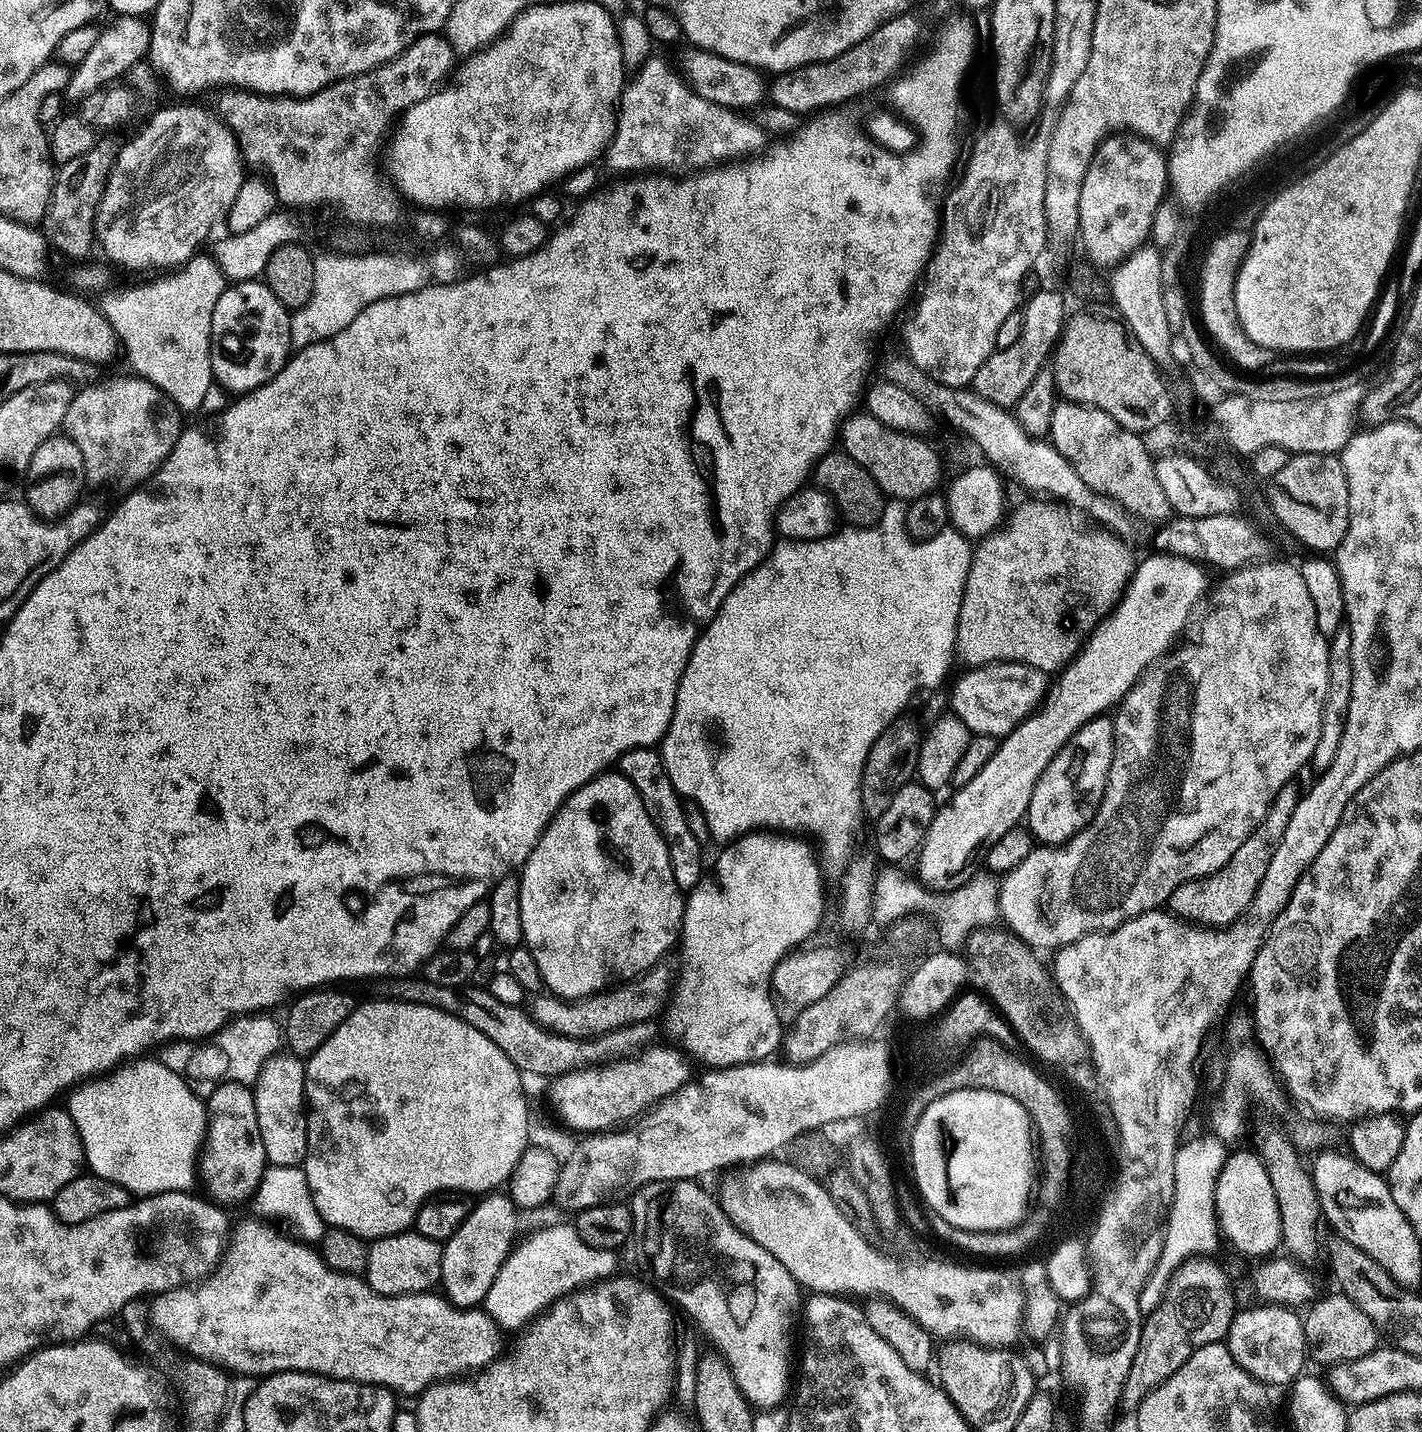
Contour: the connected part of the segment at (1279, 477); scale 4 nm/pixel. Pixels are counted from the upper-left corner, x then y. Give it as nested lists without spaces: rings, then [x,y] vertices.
[[[1293,453],[1285,461],[1282,470],[1270,478],[1270,484],[1268,498],[1277,520],[1306,547],[1318,551],[1315,553],[1328,554],[1335,551],[1349,528],[1349,484],[1339,457],[1333,453]]]

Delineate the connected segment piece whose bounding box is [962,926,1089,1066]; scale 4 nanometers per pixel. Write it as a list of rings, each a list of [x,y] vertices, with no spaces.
[[[977,926],[967,933],[965,940],[968,941],[962,949],[975,979],[980,979],[983,995],[999,1008],[1019,1043],[1025,1044],[1038,1059],[1063,1066],[1081,1063],[1089,1055],[1088,1045],[1080,1035],[1076,1017],[1068,1001],[1060,995],[1051,971],[1026,941],[1018,939],[1011,930],[996,927]]]

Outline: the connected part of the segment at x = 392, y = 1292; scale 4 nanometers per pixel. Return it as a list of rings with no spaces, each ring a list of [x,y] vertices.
[[[415,1230],[383,1236],[381,1240],[368,1244],[366,1279],[369,1286],[383,1296],[409,1296],[415,1292],[432,1292],[440,1282],[443,1253],[441,1241],[426,1238]]]

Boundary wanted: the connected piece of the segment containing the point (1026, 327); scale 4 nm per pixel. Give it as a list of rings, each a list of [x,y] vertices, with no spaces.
[[[1056,292],[1034,293],[1029,300],[1027,297],[1022,311],[1024,321],[1018,342],[1014,342],[1014,346],[997,348],[990,358],[986,358],[986,362],[982,362],[978,374],[974,374],[970,385],[972,391],[987,402],[992,402],[1007,410],[1015,409],[1019,400],[1029,395],[1035,375],[1041,367],[1049,363],[1054,352],[1054,345],[1064,331],[1066,323],[1064,300]]]

